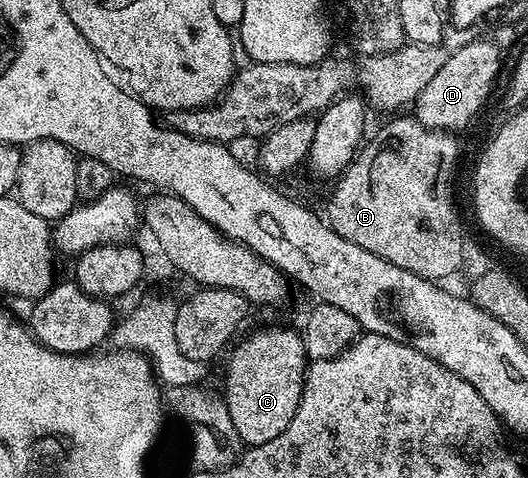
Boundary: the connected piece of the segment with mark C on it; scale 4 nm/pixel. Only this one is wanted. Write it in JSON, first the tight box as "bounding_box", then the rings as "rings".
{"bounding_box":[224,328,308,446],"rings":[[[262,328],[259,332],[254,332],[251,336],[240,340],[233,345],[234,353],[231,354],[230,361],[226,364],[224,399],[228,414],[231,415],[236,434],[246,446],[272,442],[272,438],[284,434],[288,422],[292,422],[296,414],[296,406],[300,406],[302,382],[306,378],[308,367],[304,342],[301,335],[295,329],[293,332],[290,328]]]}

